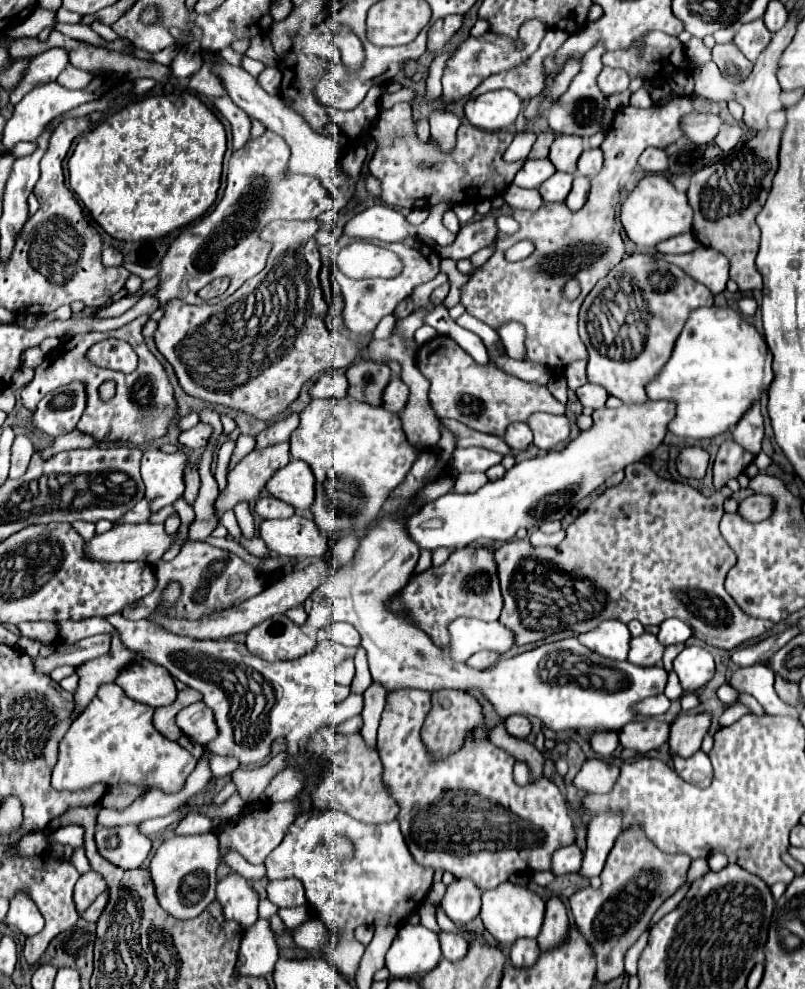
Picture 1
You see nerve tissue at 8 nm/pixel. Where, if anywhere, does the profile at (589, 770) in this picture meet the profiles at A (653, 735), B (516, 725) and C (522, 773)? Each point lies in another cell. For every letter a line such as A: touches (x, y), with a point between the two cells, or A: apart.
A: apart
B: apart
C: apart

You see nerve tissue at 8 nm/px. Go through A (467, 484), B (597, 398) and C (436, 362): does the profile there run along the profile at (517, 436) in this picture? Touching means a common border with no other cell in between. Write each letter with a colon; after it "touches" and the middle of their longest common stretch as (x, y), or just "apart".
A: apart
B: apart
C: touches (510, 424)

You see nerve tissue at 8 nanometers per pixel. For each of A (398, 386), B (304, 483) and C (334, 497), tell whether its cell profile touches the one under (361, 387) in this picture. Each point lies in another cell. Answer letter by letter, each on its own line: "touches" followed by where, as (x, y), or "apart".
A: touches (384, 390)
B: apart
C: touches (363, 402)

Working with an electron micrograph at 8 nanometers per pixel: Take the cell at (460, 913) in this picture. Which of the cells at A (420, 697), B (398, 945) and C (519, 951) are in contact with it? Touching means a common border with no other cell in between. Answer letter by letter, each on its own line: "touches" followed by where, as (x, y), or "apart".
A: touches (470, 881)
B: apart
C: apart

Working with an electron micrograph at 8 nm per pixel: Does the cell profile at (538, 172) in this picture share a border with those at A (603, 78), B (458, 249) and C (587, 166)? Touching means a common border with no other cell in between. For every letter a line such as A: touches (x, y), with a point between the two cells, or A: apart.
A: apart
B: apart
C: apart

